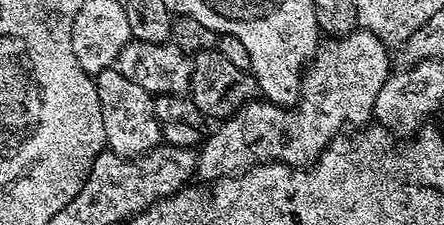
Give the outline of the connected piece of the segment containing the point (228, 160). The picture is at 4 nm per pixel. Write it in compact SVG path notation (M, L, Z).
M364 29L324 38L302 70L299 99L294 106L288 109L263 97L244 103L202 140L203 152L197 155L198 174L210 181L257 163L310 164L346 128L346 123L363 125L372 118L374 102L393 67L387 47L378 35Z

